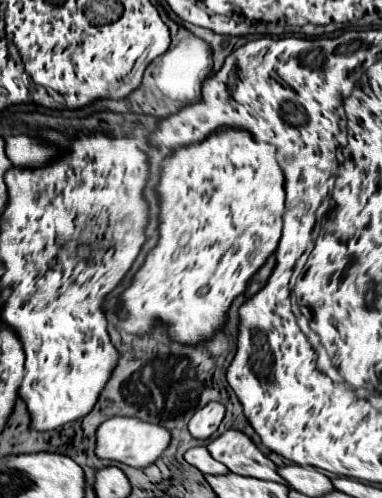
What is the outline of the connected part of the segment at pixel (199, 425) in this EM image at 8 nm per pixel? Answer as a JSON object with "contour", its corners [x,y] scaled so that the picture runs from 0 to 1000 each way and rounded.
{"contour":[[[563,805],[542,809],[531,821],[521,821],[500,837],[500,845],[495,845],[500,873],[510,882],[547,882],[568,865],[584,833],[589,833],[589,817],[579,809],[563,809]]]}

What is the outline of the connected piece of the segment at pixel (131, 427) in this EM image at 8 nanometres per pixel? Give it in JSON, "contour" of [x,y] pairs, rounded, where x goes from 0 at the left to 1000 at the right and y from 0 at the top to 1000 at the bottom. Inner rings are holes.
{"contour":[[[291,837],[291,841],[280,841],[275,849],[259,853],[249,878],[254,878],[249,914],[259,922],[322,930],[322,934],[338,934],[353,942],[380,942],[385,934],[406,930],[411,918],[427,910],[427,902],[448,886],[448,869],[437,861],[395,853],[395,849],[374,849],[374,845],[348,841],[348,837]]]}

